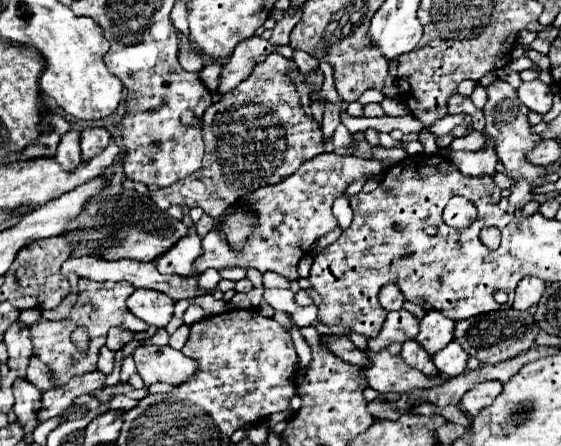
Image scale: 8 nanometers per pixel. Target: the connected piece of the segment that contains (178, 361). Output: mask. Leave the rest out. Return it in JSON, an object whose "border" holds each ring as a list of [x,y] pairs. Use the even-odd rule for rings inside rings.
{"border":[[[139,347],[133,353],[137,373],[145,381],[145,385],[153,383],[171,383],[181,385],[187,379],[195,377],[199,371],[199,361],[185,357],[181,351],[163,347]]]}

